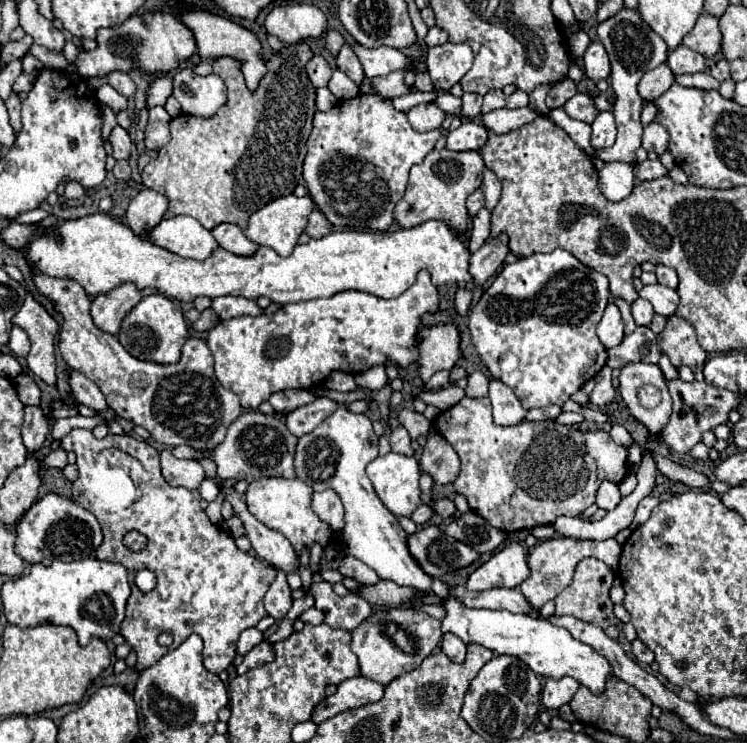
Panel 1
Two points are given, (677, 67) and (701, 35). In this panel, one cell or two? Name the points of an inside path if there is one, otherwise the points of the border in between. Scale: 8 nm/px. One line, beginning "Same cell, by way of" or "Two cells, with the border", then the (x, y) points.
Two cells, with the border (682, 44), (685, 47), (689, 47), (689, 49), (693, 49), (693, 51), (697, 51), (697, 53), (700, 53), (708, 60)

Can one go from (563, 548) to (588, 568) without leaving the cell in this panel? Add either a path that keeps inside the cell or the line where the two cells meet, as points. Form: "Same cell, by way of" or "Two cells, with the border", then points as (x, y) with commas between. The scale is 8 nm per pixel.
Two cells, with the border (554, 600), (563, 589), (566, 589), (572, 583), (575, 569), (583, 559), (589, 557), (600, 559), (612, 570), (616, 571)

